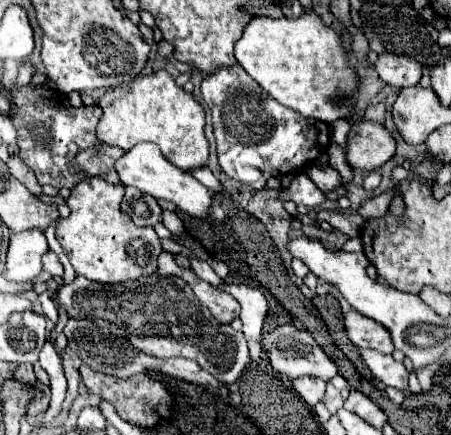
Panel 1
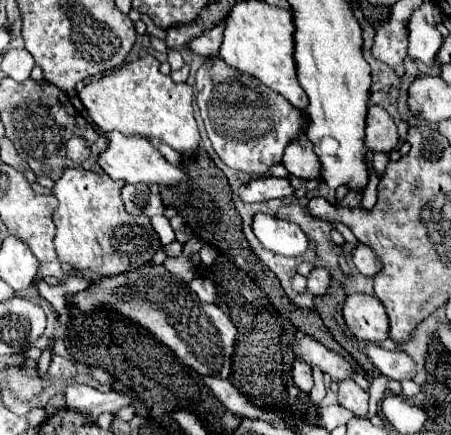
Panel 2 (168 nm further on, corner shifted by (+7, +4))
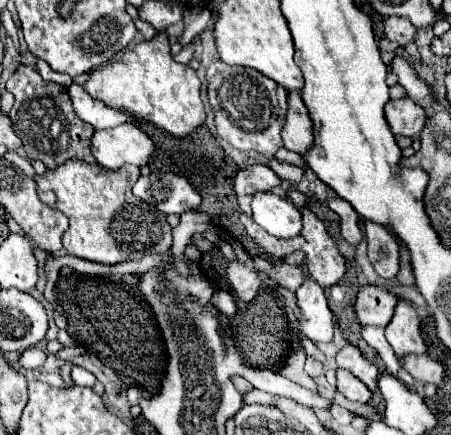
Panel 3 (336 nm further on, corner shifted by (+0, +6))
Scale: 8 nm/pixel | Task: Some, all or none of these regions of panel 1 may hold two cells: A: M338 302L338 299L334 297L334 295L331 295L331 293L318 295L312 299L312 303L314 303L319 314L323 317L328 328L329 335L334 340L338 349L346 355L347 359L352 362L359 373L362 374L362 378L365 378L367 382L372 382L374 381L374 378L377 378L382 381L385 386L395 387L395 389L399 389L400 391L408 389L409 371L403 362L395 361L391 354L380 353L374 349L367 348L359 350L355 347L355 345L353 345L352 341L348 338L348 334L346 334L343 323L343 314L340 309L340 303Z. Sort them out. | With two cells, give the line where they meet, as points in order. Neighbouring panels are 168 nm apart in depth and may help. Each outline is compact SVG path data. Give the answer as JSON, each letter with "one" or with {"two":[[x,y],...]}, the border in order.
{"A":{"two":[[360,350],[360,357],[374,377]]}}

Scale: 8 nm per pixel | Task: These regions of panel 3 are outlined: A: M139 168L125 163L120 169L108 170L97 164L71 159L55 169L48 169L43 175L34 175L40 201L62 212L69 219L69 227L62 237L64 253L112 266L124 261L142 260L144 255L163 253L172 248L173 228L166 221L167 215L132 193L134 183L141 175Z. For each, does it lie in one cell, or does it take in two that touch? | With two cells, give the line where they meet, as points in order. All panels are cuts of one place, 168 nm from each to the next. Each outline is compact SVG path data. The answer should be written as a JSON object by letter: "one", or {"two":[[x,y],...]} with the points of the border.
{"A":"one"}

